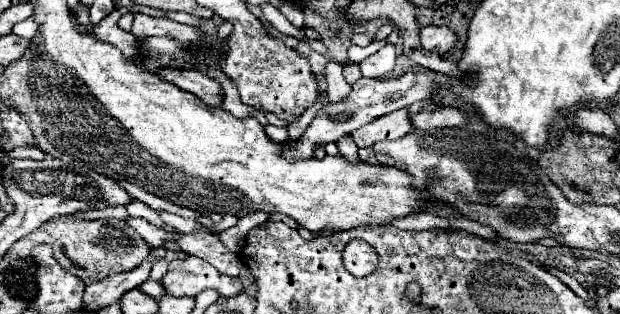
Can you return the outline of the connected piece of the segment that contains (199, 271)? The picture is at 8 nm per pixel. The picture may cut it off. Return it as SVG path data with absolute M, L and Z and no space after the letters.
M186 255L186 261L180 261L176 265L172 263L160 283L166 289L166 293L174 297L196 297L200 291L208 287L218 289L224 297L242 291L242 285L236 277L222 275L208 261L194 255Z

